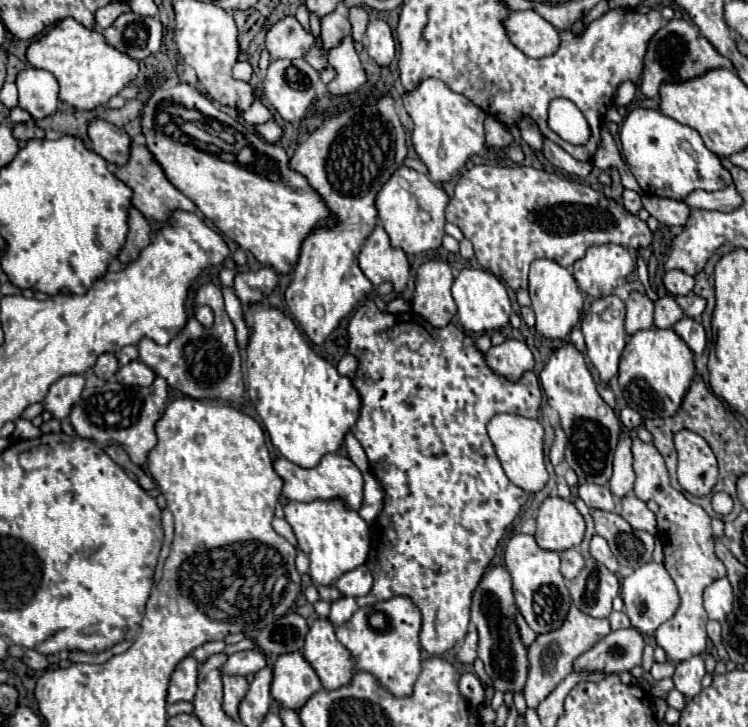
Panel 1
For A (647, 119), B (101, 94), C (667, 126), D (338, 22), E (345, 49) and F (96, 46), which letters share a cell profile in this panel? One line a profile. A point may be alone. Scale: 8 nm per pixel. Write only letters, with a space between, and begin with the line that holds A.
A C
B F
D
E

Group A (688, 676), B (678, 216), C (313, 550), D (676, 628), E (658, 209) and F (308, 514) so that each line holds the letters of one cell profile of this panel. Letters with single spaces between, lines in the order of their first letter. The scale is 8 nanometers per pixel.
A
B E
C F
D

